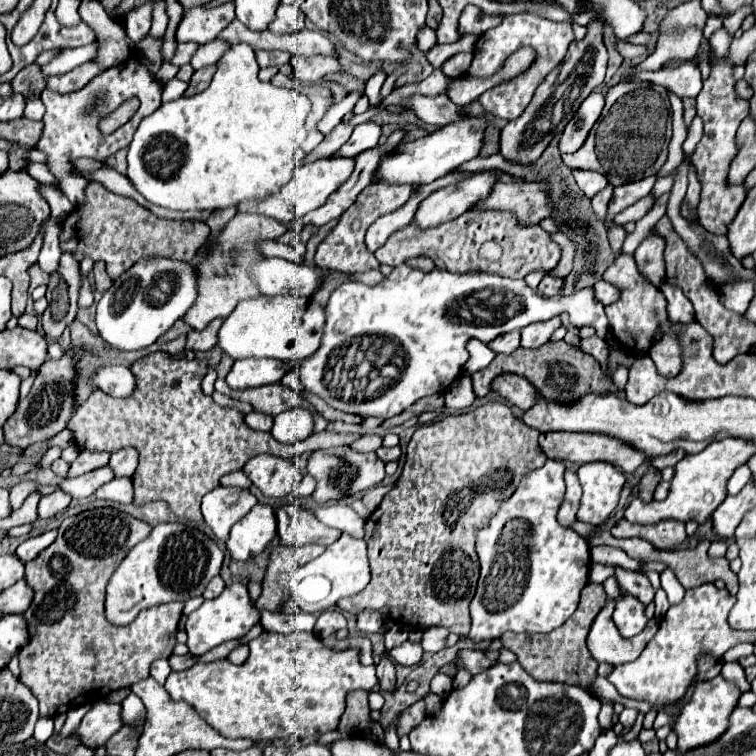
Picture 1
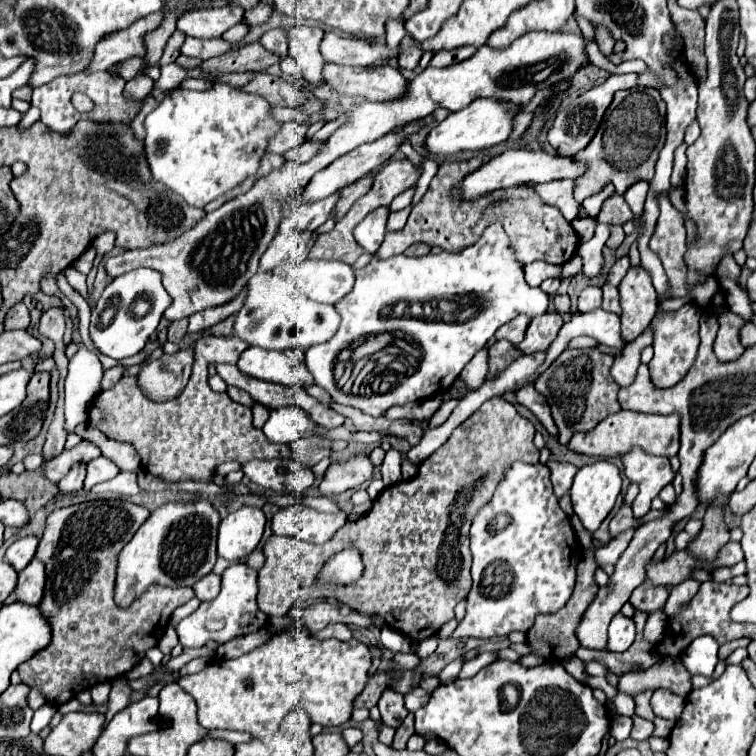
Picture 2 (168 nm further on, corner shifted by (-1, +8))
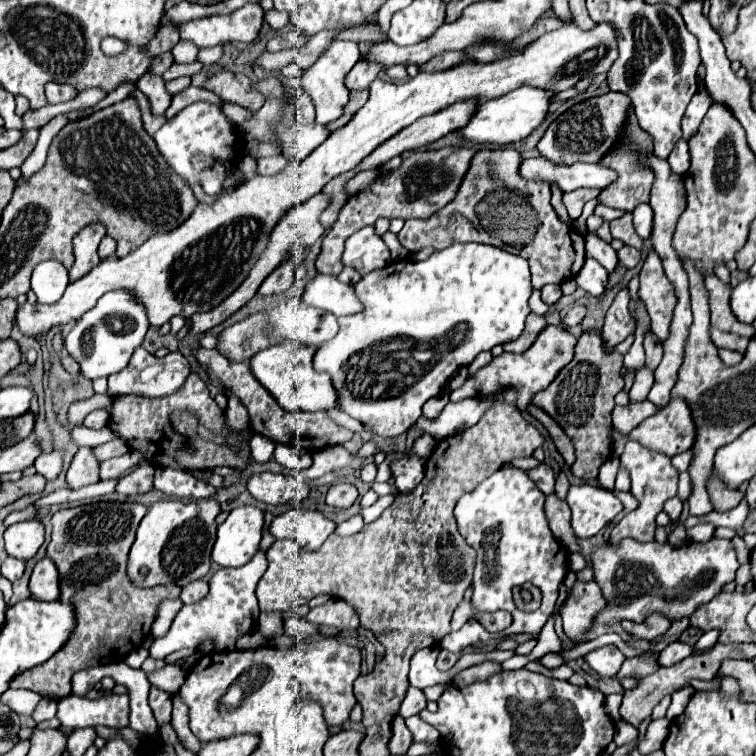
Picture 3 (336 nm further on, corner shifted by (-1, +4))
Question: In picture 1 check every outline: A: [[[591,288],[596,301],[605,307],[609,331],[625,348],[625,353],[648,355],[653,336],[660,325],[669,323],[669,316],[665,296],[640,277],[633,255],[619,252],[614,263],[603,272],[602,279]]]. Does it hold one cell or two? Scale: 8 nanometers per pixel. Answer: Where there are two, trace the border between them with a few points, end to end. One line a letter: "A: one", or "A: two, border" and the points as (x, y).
A: two, border (600, 279), (618, 290), (617, 299), (605, 307)

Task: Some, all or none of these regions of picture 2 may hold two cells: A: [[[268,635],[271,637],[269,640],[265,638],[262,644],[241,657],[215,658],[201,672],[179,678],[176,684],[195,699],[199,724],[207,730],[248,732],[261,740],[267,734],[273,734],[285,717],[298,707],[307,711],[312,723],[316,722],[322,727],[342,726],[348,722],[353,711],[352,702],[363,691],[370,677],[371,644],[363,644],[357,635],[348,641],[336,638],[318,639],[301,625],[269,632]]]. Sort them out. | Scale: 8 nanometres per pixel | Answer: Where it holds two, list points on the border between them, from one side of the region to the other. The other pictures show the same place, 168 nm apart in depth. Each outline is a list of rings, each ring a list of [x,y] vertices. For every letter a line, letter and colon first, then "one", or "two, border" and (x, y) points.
A: one

